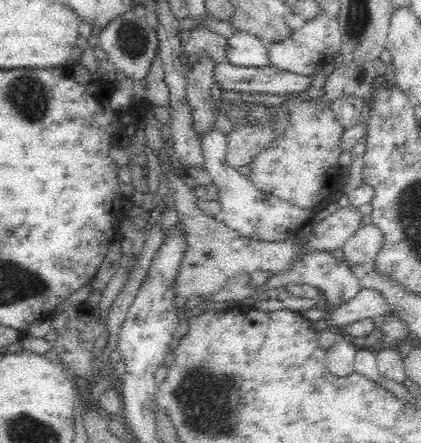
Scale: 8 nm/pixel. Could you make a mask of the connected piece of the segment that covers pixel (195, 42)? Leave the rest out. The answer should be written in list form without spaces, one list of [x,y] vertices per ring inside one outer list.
[[[194,26],[187,42],[183,44],[182,51],[185,56],[189,54],[203,54],[203,56],[207,56],[210,60],[213,60],[215,64],[228,63],[226,40],[227,38],[214,33],[208,27],[195,28]]]

